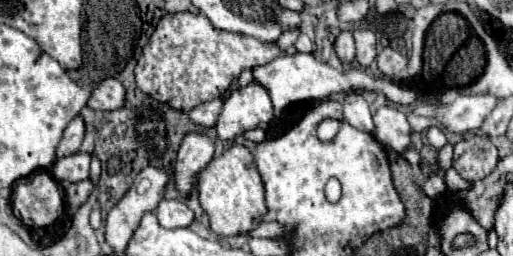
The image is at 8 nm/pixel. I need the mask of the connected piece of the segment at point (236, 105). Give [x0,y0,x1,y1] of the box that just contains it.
[216,82,272,140]

